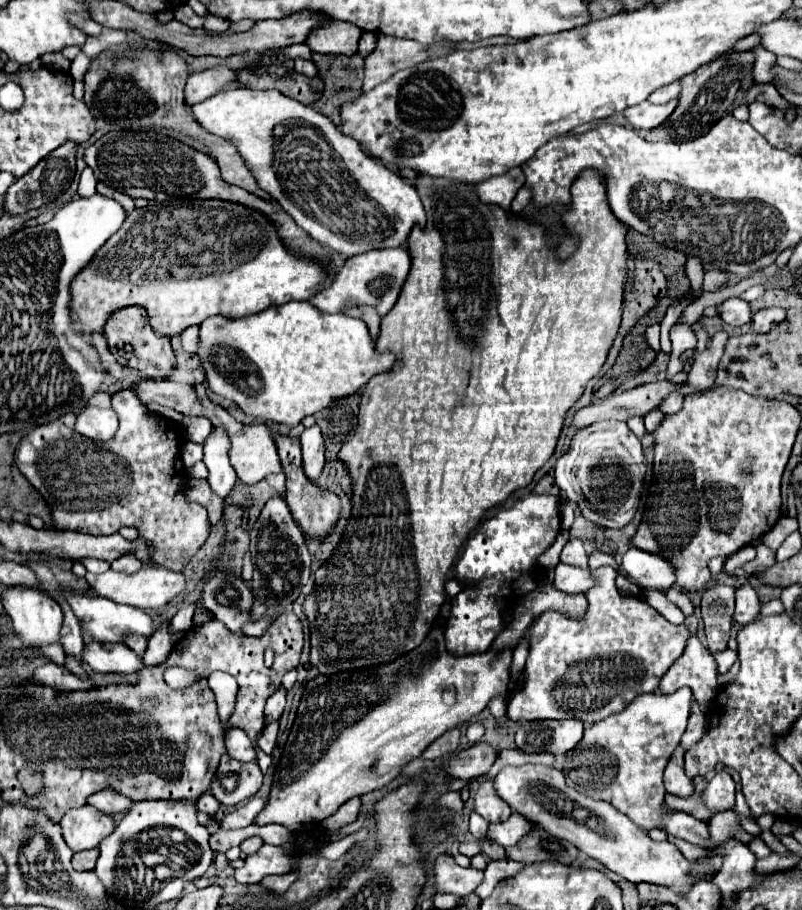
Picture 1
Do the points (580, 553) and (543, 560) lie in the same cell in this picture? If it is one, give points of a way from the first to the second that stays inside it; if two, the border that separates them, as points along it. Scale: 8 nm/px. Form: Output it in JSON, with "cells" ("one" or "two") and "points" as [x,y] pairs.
{"cells":"two","points":[[561,562],[560,553],[562,552],[562,549],[564,549],[565,544],[568,543],[568,541],[571,539],[571,537]]}

